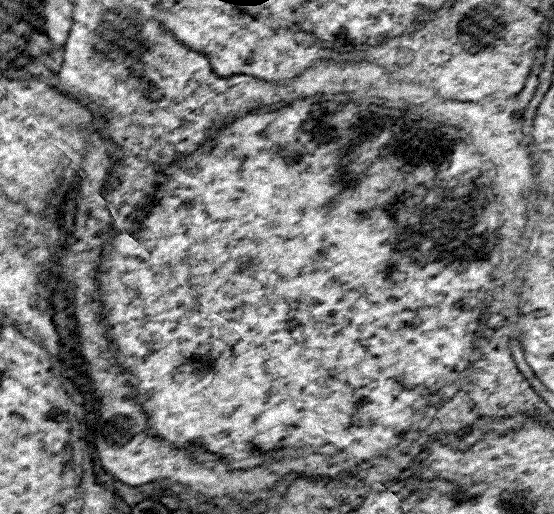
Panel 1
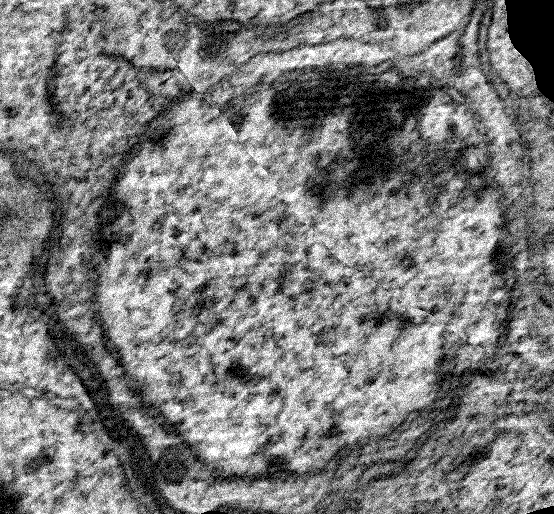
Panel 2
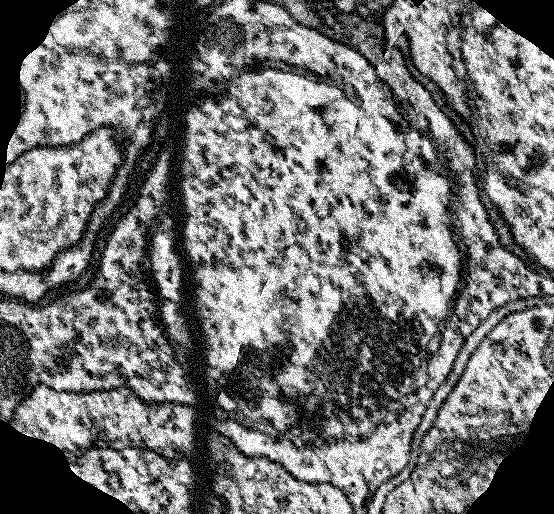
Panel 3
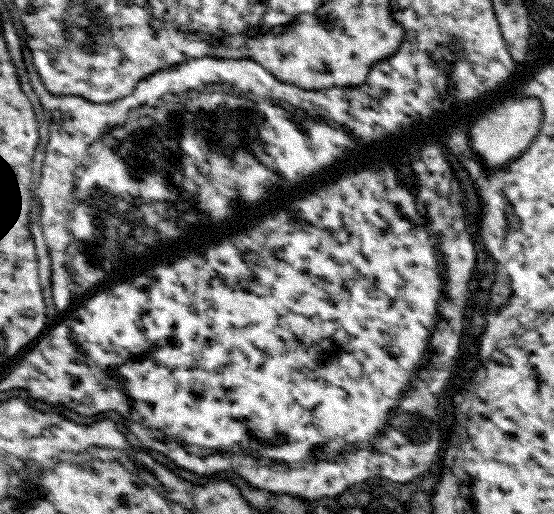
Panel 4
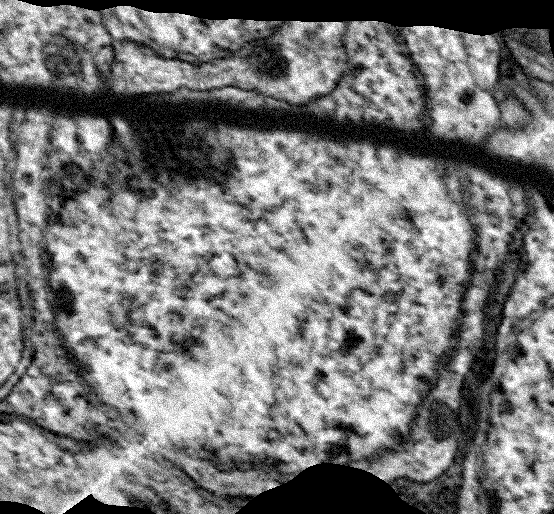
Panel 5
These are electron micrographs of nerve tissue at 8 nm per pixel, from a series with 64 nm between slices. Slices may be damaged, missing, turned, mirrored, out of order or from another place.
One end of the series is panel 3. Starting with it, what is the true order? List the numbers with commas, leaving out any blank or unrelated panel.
3, 1, 4, 2, 5

